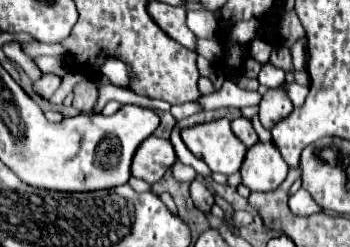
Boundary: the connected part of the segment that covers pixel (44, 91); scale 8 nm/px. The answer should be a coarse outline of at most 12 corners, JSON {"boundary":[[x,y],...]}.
{"boundary":[[42,75],[32,83],[40,99],[50,99],[60,85],[58,75]]}

